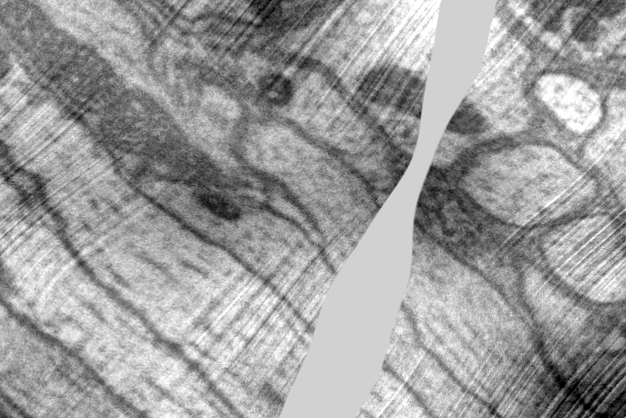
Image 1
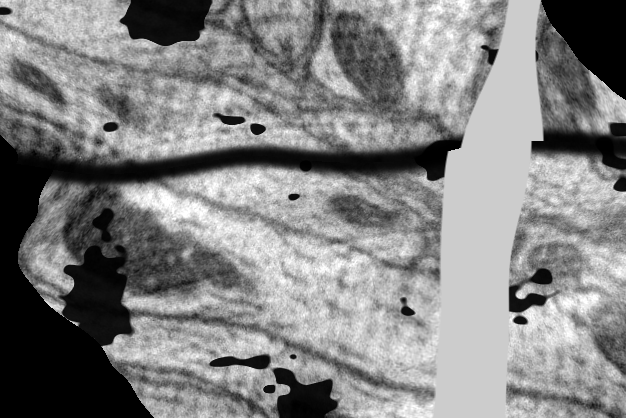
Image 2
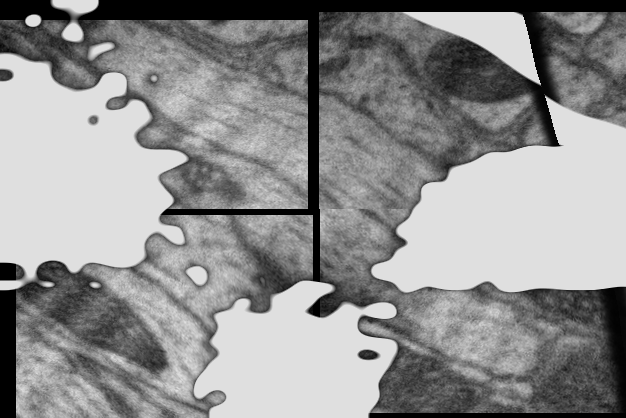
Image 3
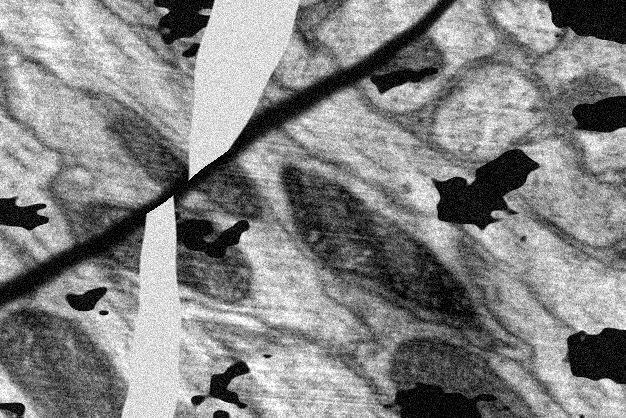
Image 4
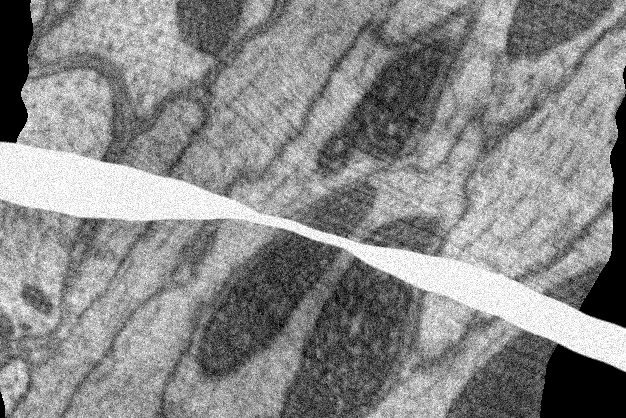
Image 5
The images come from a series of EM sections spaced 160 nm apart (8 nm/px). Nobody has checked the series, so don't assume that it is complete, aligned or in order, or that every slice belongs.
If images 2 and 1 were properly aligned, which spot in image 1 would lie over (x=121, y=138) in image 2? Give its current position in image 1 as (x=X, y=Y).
(x=489, y=389)

